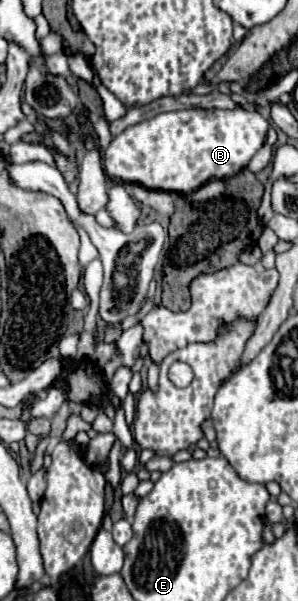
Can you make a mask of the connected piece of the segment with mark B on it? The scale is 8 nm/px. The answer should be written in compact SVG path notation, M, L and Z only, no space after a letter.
M172 110L142 120L118 136L102 152L104 170L110 178L140 184L150 190L190 194L208 180L232 178L242 172L264 144L270 123L256 110Z

